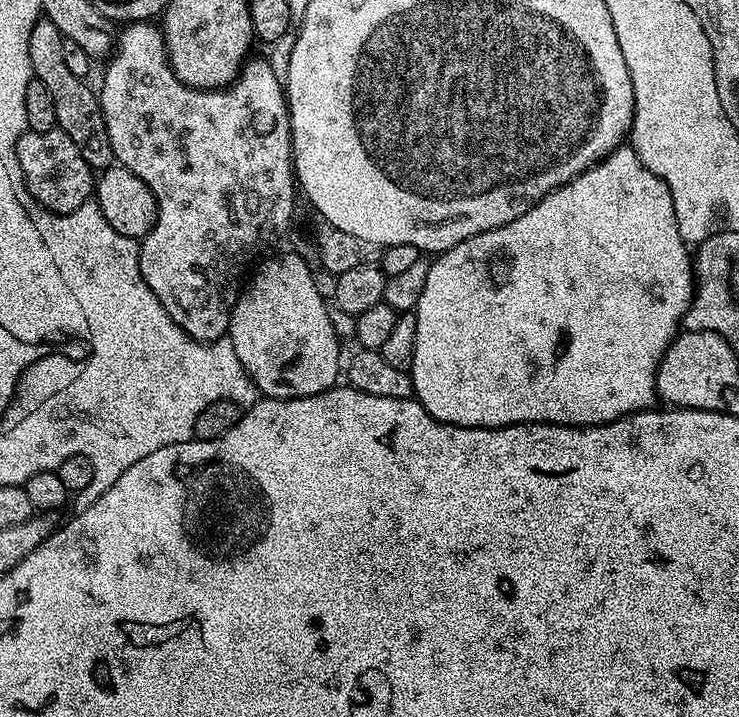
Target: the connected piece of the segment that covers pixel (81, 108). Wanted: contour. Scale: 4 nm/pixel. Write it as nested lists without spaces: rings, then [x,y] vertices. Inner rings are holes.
[[[46,18],[36,21],[34,30],[30,30],[30,66],[32,75],[35,79],[50,90],[54,97],[54,114],[56,123],[66,134],[70,134],[70,142],[78,146],[78,154],[86,158],[86,162],[94,170],[103,170],[113,167],[116,155],[114,146],[110,146],[110,136],[104,129],[104,115],[100,109],[100,97],[95,91],[87,88],[85,81],[76,76],[66,67],[66,61],[63,55],[62,46],[64,45],[64,36]]]

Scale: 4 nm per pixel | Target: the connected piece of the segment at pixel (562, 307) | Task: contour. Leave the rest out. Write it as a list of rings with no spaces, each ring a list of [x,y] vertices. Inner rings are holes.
[[[621,146],[570,182],[548,192],[522,218],[494,230],[479,232],[466,242],[439,253],[429,263],[426,286],[415,306],[416,341],[410,375],[414,399],[443,424],[467,428],[501,428],[511,424],[609,424],[632,412],[642,412],[657,403],[656,370],[660,357],[678,335],[694,291],[694,256],[678,234],[674,202],[661,176],[650,174],[630,146]]]

